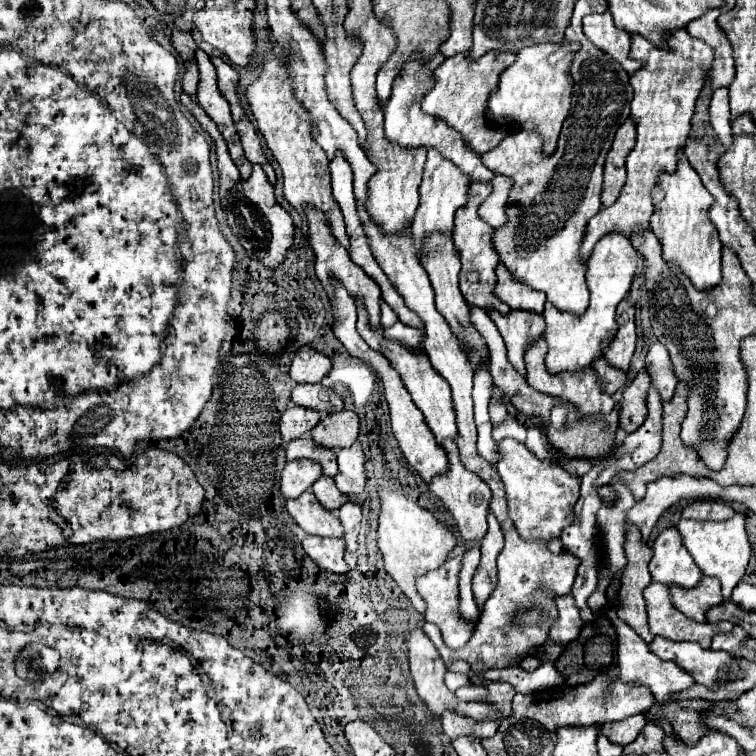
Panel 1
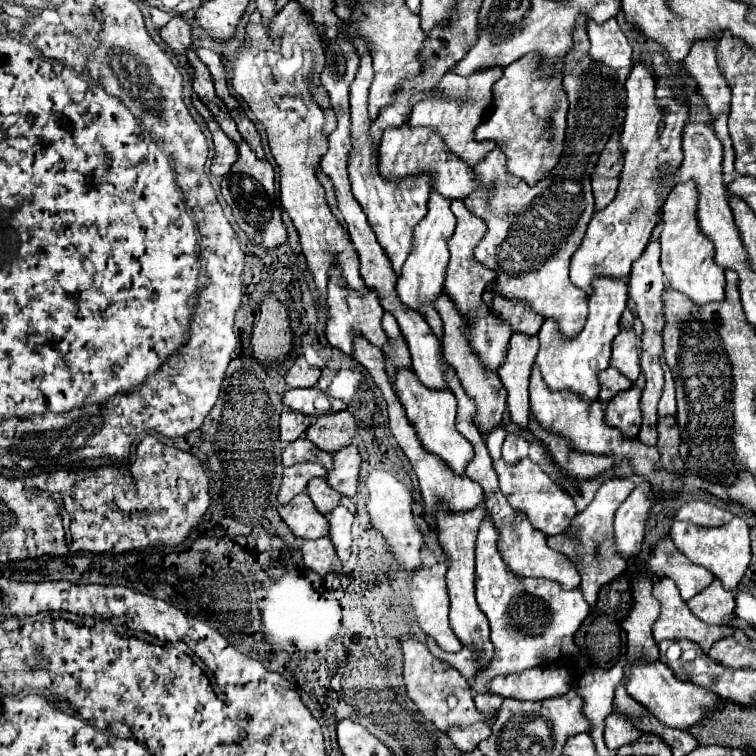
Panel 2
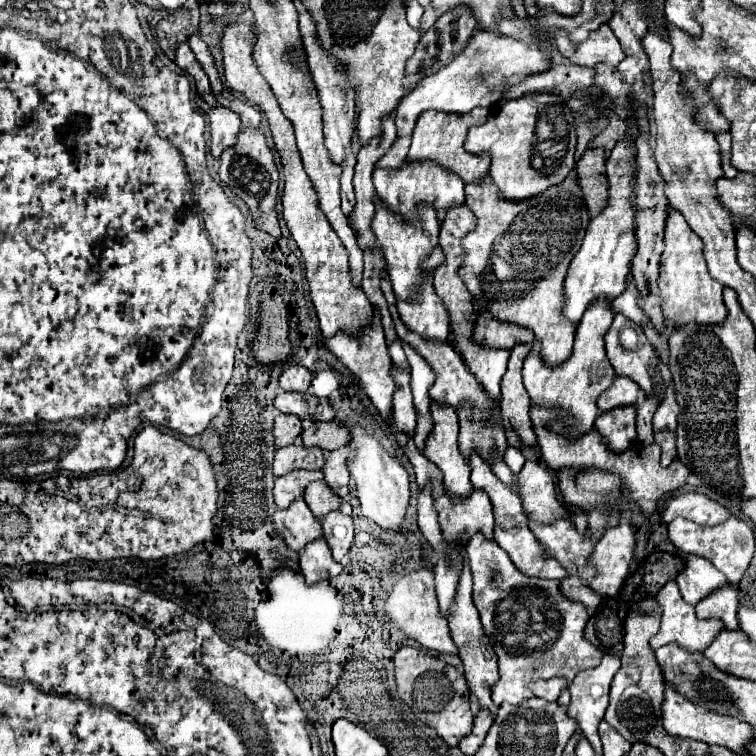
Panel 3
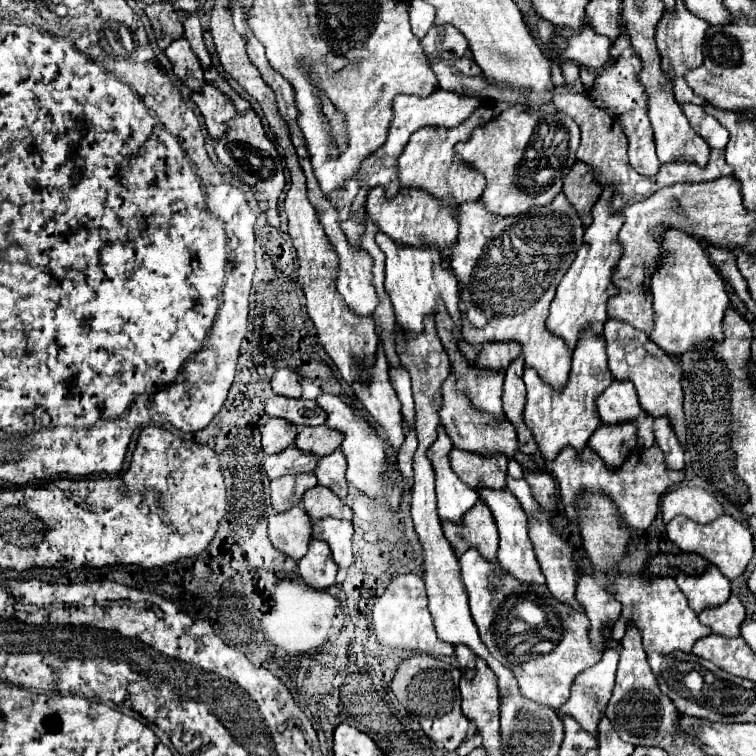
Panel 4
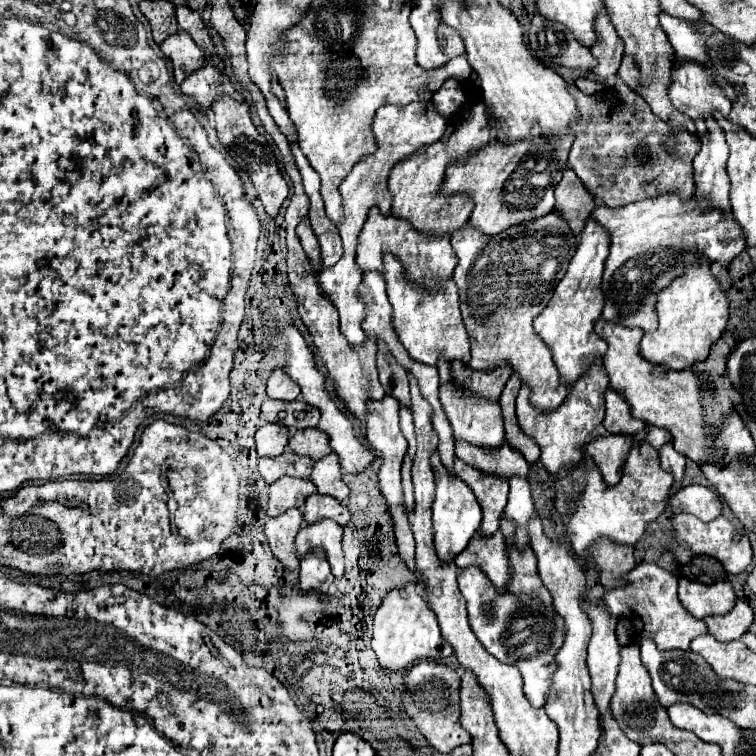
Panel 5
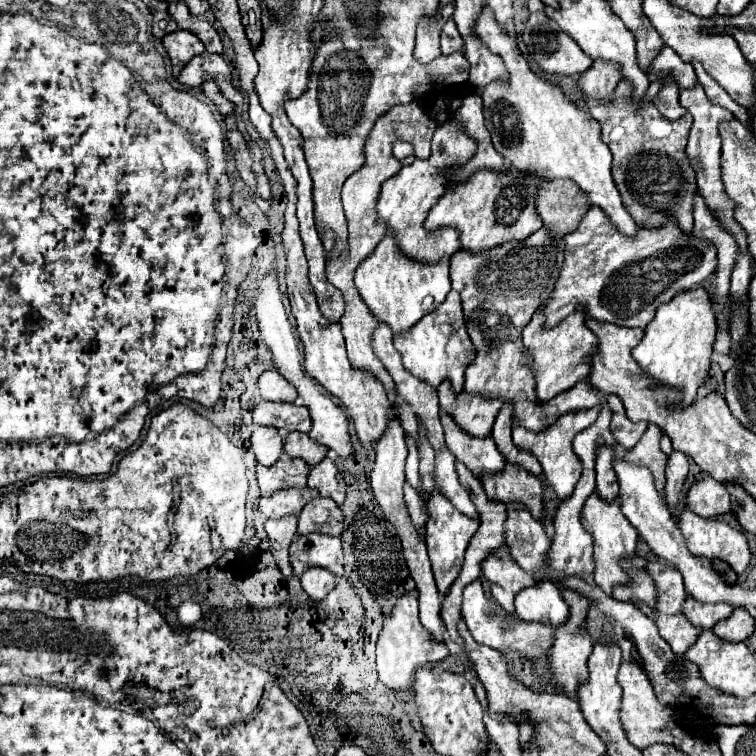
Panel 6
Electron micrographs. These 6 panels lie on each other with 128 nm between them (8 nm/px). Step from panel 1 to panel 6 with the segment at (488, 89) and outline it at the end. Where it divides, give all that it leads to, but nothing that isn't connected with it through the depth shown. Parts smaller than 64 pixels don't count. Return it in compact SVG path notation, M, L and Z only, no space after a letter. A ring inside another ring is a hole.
M448 120L434 132L432 154L428 160L414 160L412 164L402 166L402 170L396 176L392 176L388 182L382 184L382 194L378 200L380 220L384 220L388 228L394 230L396 242L408 258L420 262L438 262L444 256L452 256L456 250L460 250L460 232L456 228L438 228L438 232L426 230L424 220L430 208L446 190L444 186L448 180L444 174L450 168L466 164L476 154L476 146L478 146L476 140L472 140L464 132L458 120Z

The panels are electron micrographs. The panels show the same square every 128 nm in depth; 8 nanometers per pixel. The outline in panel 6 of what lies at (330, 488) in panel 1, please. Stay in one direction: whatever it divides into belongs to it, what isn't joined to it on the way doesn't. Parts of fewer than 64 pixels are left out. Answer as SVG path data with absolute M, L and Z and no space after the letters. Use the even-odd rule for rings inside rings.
M318 496L302 508L298 516L298 534L322 532L338 536L342 532L342 518L342 510L334 500Z

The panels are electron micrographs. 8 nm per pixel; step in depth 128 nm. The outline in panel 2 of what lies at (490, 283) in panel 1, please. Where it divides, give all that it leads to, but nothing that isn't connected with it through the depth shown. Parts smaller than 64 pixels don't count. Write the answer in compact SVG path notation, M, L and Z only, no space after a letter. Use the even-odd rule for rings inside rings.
M454 200L452 202L452 212L458 220L456 230L452 234L452 238L448 240L448 248L450 248L450 262L448 262L448 270L446 270L446 280L444 280L444 290L448 292L448 296L454 300L454 304L458 306L458 310L462 312L464 320L466 320L466 336L472 344L472 350L480 356L480 360L484 362L484 366L488 370L498 370L502 360L504 360L504 352L508 346L508 340L512 336L512 328L508 328L508 324L504 324L504 320L498 320L496 314L490 312L490 308L482 302L482 292L488 286L488 282L492 282L496 278L496 272L492 272L490 268L486 268L484 264L480 264L474 258L474 248L476 244L484 238L486 234L486 224L482 218L474 216L466 206L464 200Z

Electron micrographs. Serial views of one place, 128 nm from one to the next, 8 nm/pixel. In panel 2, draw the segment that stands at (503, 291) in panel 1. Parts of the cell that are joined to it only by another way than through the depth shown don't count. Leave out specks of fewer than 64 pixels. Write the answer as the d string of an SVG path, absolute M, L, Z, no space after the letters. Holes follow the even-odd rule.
M486 288L482 300L490 306L490 310L494 310L504 322L508 322L512 326L514 332L524 332L528 336L536 336L544 318L534 312L526 302L520 300L508 300L506 296L494 292L492 288Z

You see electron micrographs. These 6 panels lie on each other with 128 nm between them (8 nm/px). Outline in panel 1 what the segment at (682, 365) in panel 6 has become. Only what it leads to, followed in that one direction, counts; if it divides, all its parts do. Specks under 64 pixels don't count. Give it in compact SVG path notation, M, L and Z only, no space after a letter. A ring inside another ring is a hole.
M684 148L678 152L678 164L674 174L662 174L652 190L654 198L654 214L650 218L650 228L662 242L664 260L676 262L684 274L692 280L692 284L700 290L714 288L720 284L720 250L722 242L718 238L716 226L712 224L708 210L714 204L712 194L704 188L696 170L684 158Z

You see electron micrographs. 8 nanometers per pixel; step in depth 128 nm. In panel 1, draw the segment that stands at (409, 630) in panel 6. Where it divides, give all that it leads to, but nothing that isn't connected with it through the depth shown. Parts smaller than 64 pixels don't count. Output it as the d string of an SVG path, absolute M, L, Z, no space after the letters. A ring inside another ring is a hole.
M450 556L448 562L444 564L444 568L438 568L436 572L428 572L426 576L422 576L418 580L418 592L426 600L426 606L428 606L424 616L428 622L434 622L436 626L440 626L444 642L450 648L462 648L472 638L472 634L476 630L476 622L470 624L468 620L464 620L460 616L460 610L458 610L458 574L460 574L460 568L462 568L462 556Z

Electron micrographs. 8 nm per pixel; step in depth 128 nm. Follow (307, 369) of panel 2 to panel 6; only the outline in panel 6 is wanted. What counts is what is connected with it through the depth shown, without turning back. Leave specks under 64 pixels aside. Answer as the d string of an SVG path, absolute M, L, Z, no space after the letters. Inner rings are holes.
M266 370L258 380L258 388L262 398L272 402L294 402L298 396L296 388L286 382L278 370Z

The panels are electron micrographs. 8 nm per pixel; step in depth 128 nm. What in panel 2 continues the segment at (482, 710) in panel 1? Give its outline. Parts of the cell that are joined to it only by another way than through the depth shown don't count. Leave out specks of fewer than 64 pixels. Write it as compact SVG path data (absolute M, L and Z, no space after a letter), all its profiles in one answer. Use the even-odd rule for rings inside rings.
M410 638L402 644L402 652L404 652L404 680L406 680L408 696L418 706L418 710L424 714L424 718L432 720L432 724L438 730L446 732L448 726L452 726L452 724L470 726L474 722L488 722L488 718L476 710L472 694L470 694L470 684L466 682L466 678L458 670L448 668L448 664L444 664L442 660L436 660L430 654L426 642ZM452 692L458 696L458 706L454 710L448 708L448 704L446 704L446 698Z

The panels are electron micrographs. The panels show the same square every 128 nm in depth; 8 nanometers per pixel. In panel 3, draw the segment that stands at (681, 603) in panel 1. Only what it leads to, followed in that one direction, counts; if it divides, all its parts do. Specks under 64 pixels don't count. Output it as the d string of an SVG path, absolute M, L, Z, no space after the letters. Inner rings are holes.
M730 584L714 590L696 604L698 618L720 618L728 630L738 630L738 596Z

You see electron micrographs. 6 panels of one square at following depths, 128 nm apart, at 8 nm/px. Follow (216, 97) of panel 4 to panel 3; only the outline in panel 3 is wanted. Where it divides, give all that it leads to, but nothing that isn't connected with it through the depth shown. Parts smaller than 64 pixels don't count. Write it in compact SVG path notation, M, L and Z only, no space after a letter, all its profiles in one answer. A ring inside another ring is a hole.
M204 106L202 110L210 118L210 132L212 132L210 152L214 158L220 158L222 152L232 144L236 144L238 140L236 136L240 132L240 118L238 114L234 114L230 108L224 108L224 106L218 106L218 108Z

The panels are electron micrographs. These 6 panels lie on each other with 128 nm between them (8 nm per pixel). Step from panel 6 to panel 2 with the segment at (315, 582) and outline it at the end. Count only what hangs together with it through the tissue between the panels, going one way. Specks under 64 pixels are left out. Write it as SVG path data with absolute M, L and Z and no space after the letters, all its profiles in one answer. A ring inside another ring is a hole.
M328 536L318 538L318 540L306 540L302 544L302 556L304 556L304 564L310 570L318 572L320 576L342 570L342 562L336 556L334 544L332 544L332 540Z

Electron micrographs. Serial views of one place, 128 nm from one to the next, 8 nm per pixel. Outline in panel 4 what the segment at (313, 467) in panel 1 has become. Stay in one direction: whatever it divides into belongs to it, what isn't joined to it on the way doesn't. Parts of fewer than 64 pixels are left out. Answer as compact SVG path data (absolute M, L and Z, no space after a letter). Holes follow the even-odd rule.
M294 474L294 476L282 476L270 482L272 490L272 506L276 512L286 512L288 508L296 506L304 492L312 486L316 486L318 480L314 474Z

